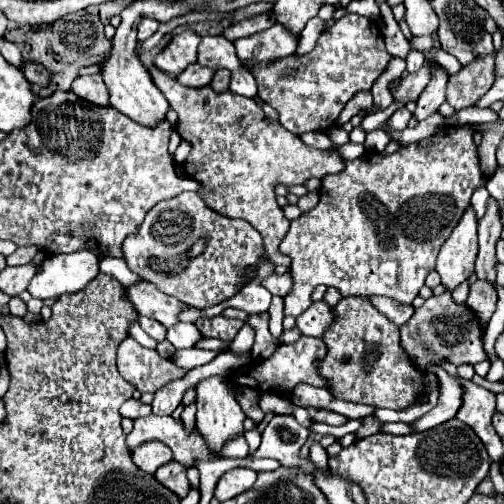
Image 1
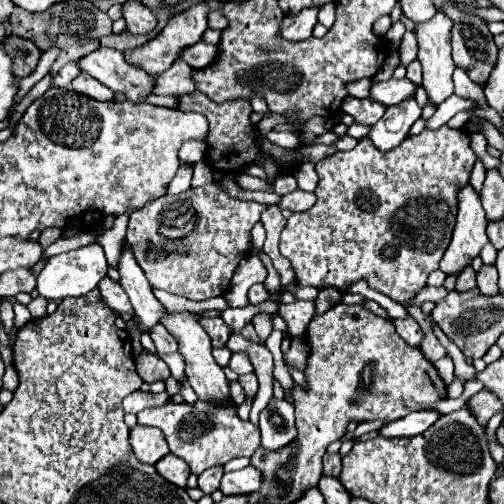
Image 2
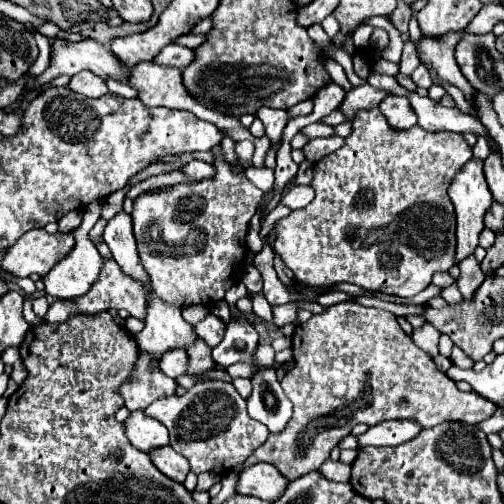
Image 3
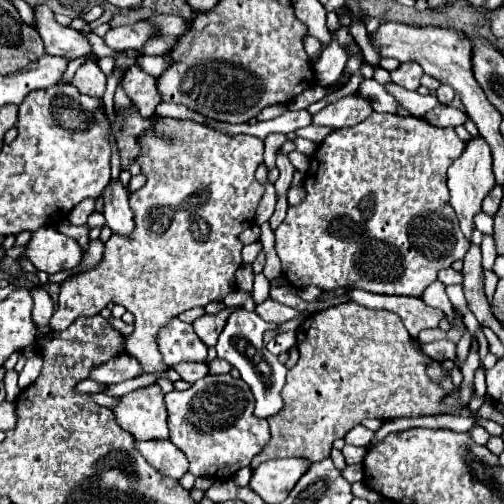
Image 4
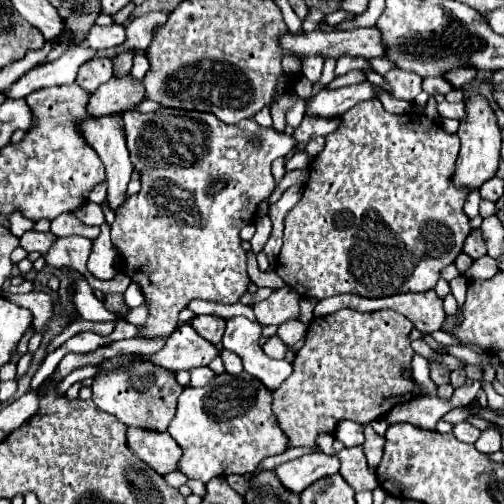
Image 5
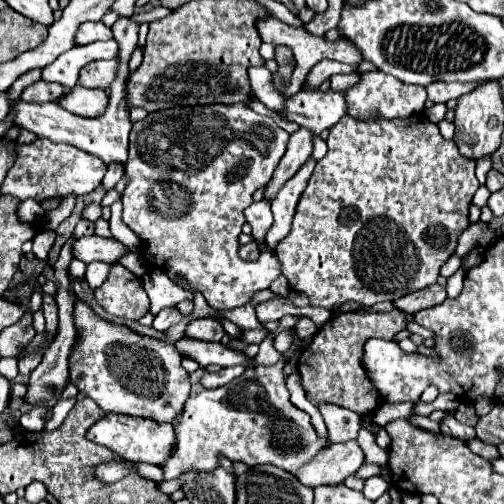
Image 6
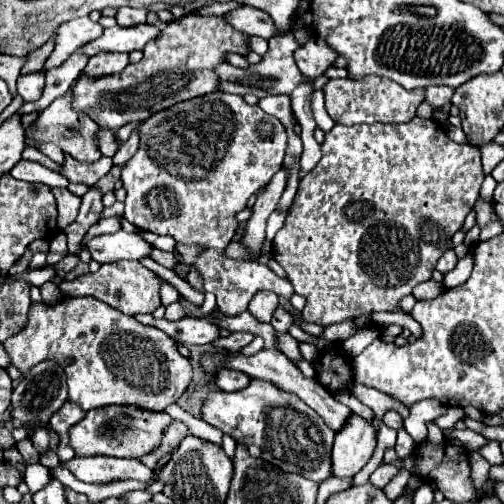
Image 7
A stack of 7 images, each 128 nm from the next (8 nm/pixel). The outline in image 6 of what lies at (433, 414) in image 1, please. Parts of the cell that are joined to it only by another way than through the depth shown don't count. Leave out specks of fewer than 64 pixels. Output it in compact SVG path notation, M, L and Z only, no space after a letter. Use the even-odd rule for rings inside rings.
M320 402L318 410L322 412L322 418L326 422L330 442L354 440L358 436L360 418L356 412L336 406L336 404L328 404L328 402Z

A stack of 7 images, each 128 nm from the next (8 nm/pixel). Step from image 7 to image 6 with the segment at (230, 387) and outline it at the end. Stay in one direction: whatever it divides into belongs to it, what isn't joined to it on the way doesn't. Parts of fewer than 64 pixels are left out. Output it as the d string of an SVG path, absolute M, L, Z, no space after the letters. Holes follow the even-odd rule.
M236 366L236 368L224 368L224 370L216 372L216 374L206 372L206 374L202 376L202 384L204 384L206 388L220 388L220 386L232 382L232 380L234 380L236 376L240 376L242 372L244 372L244 370L242 370L240 366Z

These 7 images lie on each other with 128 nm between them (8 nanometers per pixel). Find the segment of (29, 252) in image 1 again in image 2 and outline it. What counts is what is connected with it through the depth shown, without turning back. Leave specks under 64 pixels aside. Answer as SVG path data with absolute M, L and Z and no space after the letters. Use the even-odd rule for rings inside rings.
M48 228L40 234L40 244L44 244L44 248L48 248L50 244L54 244L58 238L62 236L62 230L60 228Z

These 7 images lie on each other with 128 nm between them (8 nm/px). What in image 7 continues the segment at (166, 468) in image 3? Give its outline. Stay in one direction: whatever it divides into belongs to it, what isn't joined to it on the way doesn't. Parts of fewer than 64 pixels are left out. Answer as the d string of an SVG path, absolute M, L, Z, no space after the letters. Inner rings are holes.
M104 406L90 410L84 420L74 424L68 430L70 448L76 452L78 458L82 456L116 456L116 458L138 458L160 442L160 430L172 418L166 412L144 410L138 406Z

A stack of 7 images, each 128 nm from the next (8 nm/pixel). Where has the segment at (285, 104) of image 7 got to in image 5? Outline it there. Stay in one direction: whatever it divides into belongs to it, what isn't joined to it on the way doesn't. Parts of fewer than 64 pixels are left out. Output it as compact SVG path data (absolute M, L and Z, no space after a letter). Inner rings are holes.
M368 82L354 84L338 90L322 88L314 98L306 100L306 116L322 116L322 118L338 118L356 106L362 100L376 98L376 92ZM297 152L285 164L286 171L308 168L312 159L305 152Z

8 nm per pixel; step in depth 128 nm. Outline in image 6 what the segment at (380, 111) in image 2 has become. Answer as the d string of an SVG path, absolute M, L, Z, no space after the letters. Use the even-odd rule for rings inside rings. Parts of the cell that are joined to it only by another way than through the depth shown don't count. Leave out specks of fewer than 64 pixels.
M336 74L330 78L330 88L336 92L344 92L344 88L350 88L350 84L354 84L358 78L360 76L356 76L356 74L346 74L346 76ZM426 114L410 116L408 120L378 120L378 122L360 122L352 120L350 116L342 116L332 128L328 136L328 154L318 160L314 174L308 180L308 186L298 202L298 212L294 216L294 224L290 234L280 240L274 254L282 264L282 274L288 278L290 288L294 292L302 292L310 298L310 306L320 306L326 310L336 310L346 302L356 302L362 306L372 306L382 300L398 300L410 292L426 288L436 282L440 266L454 254L458 236L468 228L468 208L472 202L474 192L478 190L480 182L474 174L476 160L466 158L458 152L458 146L452 140L444 140L438 126L426 118Z

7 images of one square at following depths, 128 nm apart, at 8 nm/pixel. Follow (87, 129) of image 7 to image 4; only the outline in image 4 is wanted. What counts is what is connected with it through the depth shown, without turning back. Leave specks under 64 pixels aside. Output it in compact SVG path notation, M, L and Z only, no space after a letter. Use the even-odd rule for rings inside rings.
M136 64L132 68L128 68L128 72L122 80L122 88L144 118L152 116L156 104L162 102L158 96L158 90L156 90L156 78L146 76L146 72L140 70Z

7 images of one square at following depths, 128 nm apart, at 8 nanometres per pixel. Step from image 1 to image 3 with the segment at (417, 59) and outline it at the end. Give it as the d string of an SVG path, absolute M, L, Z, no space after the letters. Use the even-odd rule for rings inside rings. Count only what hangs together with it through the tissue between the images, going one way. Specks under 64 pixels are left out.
M420 64L420 68L416 68L416 72L412 74L412 80L414 80L414 84L420 88L420 90L428 90L434 82L432 82L432 78L430 78L430 72L426 70L426 66L422 66Z

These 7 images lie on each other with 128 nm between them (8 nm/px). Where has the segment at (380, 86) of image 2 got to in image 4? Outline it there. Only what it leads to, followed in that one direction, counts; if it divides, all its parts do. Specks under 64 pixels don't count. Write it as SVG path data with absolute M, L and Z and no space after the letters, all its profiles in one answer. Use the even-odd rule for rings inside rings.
M352 94L322 108L318 114L312 116L312 124L328 128L346 128L346 126L356 126L370 114L372 114L370 102L364 100L362 96Z

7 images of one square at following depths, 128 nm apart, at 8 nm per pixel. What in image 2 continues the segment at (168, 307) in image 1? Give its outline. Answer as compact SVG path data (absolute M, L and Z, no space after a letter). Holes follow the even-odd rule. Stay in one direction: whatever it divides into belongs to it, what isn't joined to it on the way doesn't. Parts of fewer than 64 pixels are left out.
M168 312L168 320L164 320L166 330L176 338L176 342L180 344L180 354L186 362L186 376L190 386L194 388L194 392L198 394L198 398L202 400L218 400L224 402L230 398L230 386L228 380L222 372L222 368L216 364L214 356L212 356L212 346L210 346L210 338L208 334L200 328L198 320L190 314L190 312Z

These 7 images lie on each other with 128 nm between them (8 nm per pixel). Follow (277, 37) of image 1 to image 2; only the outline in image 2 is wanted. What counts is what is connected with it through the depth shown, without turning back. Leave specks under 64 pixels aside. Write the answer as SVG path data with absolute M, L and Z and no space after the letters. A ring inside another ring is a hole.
M304 8L294 16L286 16L282 24L284 38L292 42L300 42L312 36L312 28L318 24L318 12L320 8Z

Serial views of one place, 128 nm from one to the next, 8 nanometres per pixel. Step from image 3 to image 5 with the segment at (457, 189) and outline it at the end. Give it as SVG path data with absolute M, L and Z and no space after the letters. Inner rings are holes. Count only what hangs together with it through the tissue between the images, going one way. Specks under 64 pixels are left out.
M474 94L466 100L466 118L460 120L458 128L458 138L462 142L458 162L456 162L456 174L454 174L454 184L466 186L470 190L480 188L486 180L490 180L496 174L498 162L500 162L500 136L502 128L498 126L498 118L482 94Z

